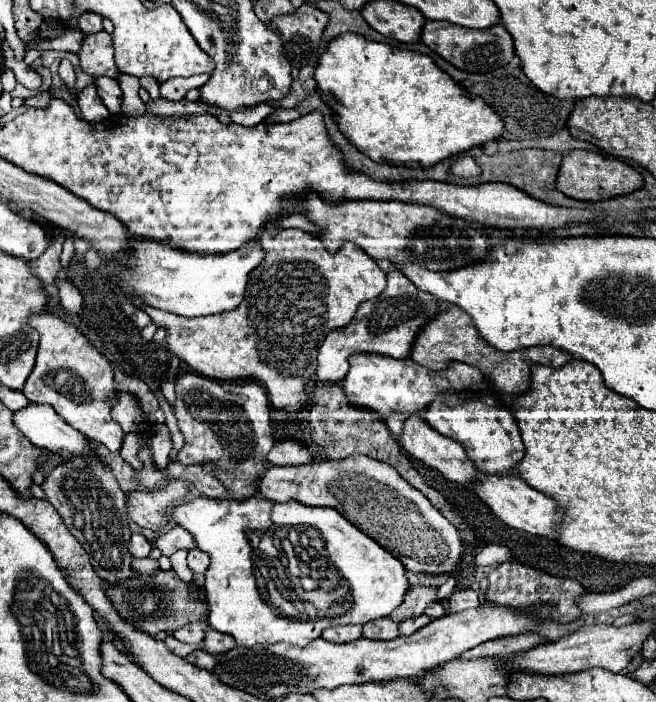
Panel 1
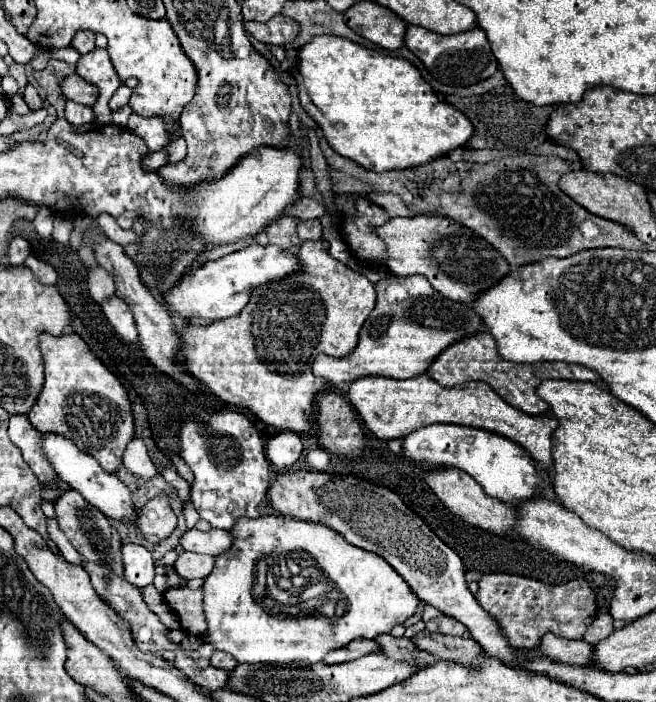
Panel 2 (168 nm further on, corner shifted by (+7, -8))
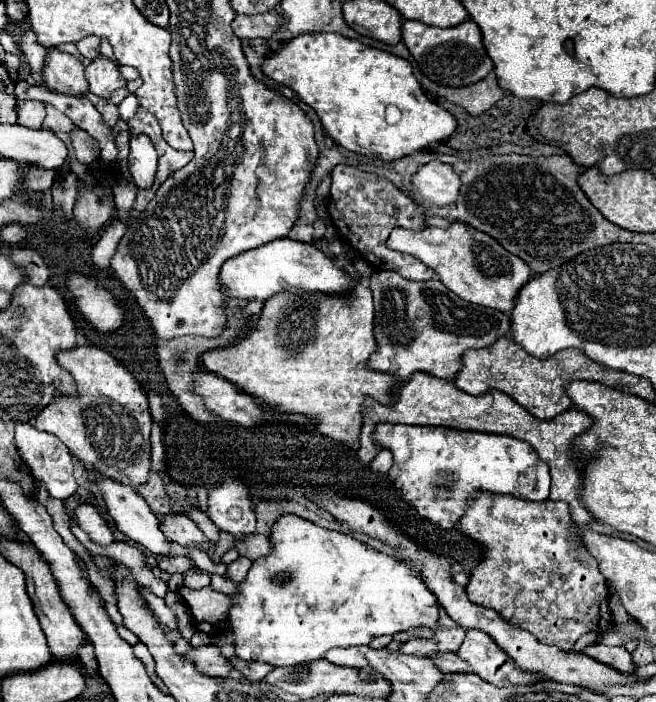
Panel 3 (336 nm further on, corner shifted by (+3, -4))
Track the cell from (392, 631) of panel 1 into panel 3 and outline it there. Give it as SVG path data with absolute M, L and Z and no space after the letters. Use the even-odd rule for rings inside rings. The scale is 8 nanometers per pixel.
M445 652L445 654L431 656L431 660L435 662L437 668L441 668L441 670L445 670L445 672L459 672L459 674L463 674L463 672L473 672L471 666L469 666L463 658L459 658L457 654Z

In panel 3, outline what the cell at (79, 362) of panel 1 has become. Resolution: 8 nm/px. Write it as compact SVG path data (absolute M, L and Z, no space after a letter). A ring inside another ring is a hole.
M81 346L73 348L69 352L61 352L57 356L59 364L75 378L77 382L77 396L55 396L53 402L37 416L35 428L55 434L67 448L69 452L81 460L85 466L95 468L103 476L117 480L121 484L127 484L131 488L139 488L149 480L149 470L151 470L151 412L147 408L147 396L141 392L139 382L125 370L121 364L115 362L113 356L109 356L105 350L99 350L95 346Z

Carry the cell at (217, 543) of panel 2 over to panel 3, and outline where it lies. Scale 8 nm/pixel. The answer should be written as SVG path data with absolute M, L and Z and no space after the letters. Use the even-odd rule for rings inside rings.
M255 534L255 536L247 536L245 540L235 542L235 548L239 550L241 556L247 556L251 560L257 560L257 558L263 558L265 554L269 554L271 542L269 542L267 536Z

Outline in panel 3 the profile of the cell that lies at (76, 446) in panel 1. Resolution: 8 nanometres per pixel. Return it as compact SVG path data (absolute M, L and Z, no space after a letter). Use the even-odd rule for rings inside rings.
M87 470L85 472L89 480L97 480L99 486L101 486L101 492L103 492L103 498L105 498L105 504L107 504L107 512L113 516L117 528L129 536L129 540L145 546L147 552L155 554L155 556L169 556L171 554L171 542L165 538L165 534L159 530L159 518L151 512L149 504L135 492L135 490L129 490L131 486L125 486L125 484L119 484L119 482L113 482L109 478L105 478L103 474L99 474L97 470Z

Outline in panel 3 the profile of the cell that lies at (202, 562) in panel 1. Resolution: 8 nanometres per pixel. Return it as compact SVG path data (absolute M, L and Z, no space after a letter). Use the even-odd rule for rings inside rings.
M165 556L165 558L157 560L157 566L167 574L175 574L175 572L183 574L183 572L191 570L191 562L187 558L181 558L181 556Z

